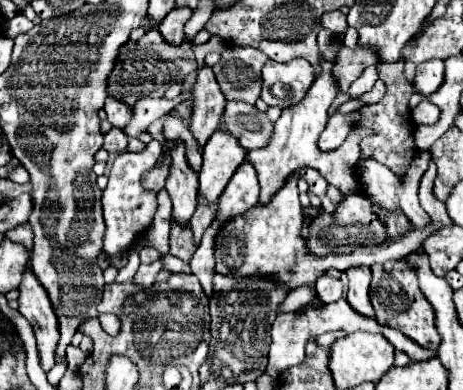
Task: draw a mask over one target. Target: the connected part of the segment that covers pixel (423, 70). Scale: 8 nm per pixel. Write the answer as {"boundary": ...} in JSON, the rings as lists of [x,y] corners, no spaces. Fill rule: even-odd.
{"boundary":[[[431,59],[431,61],[425,61],[417,67],[417,75],[415,75],[413,85],[423,95],[431,95],[441,87],[443,79],[445,79],[445,63],[441,59]]]}

